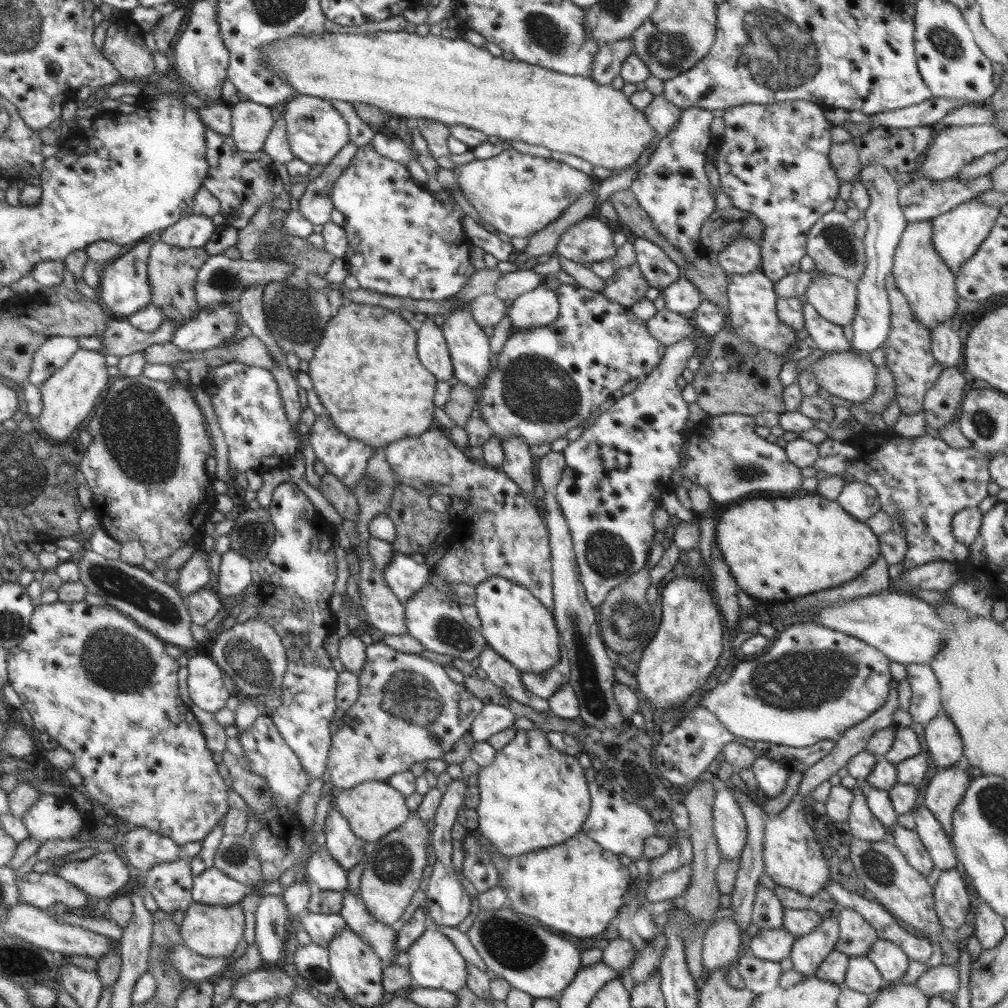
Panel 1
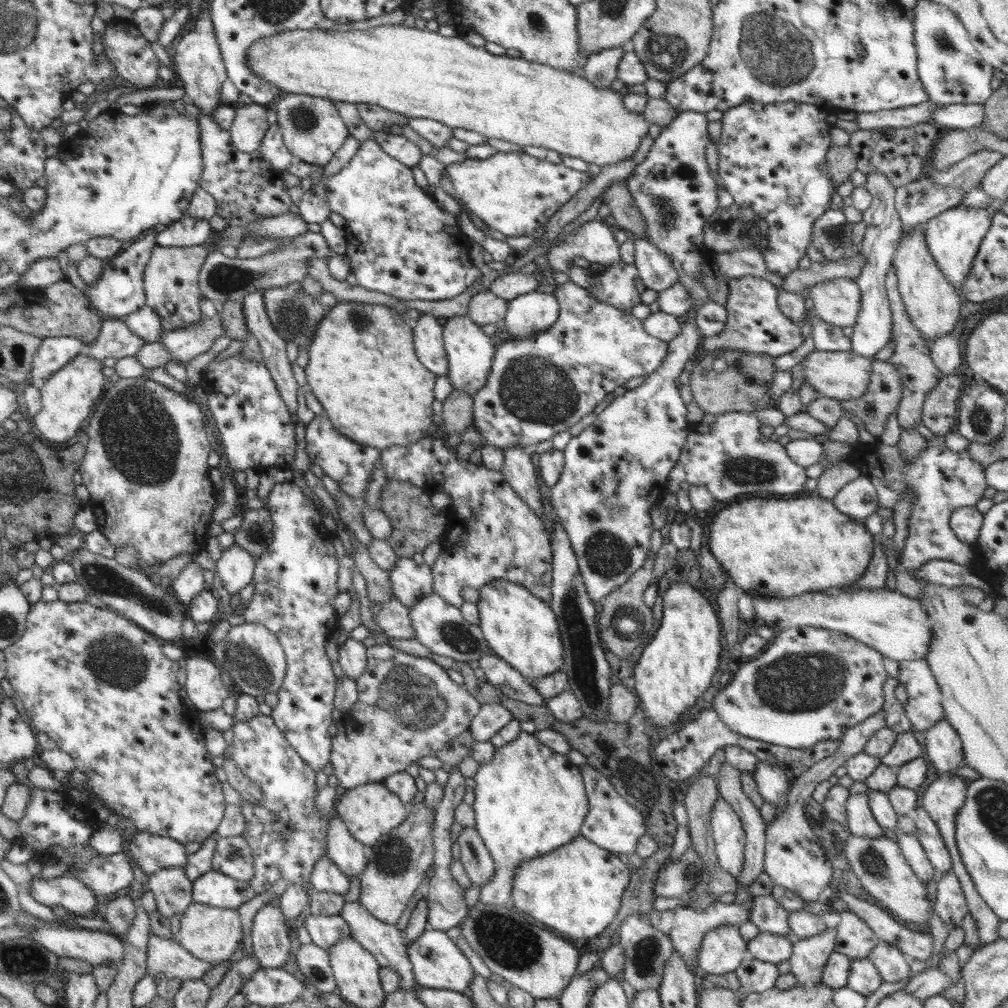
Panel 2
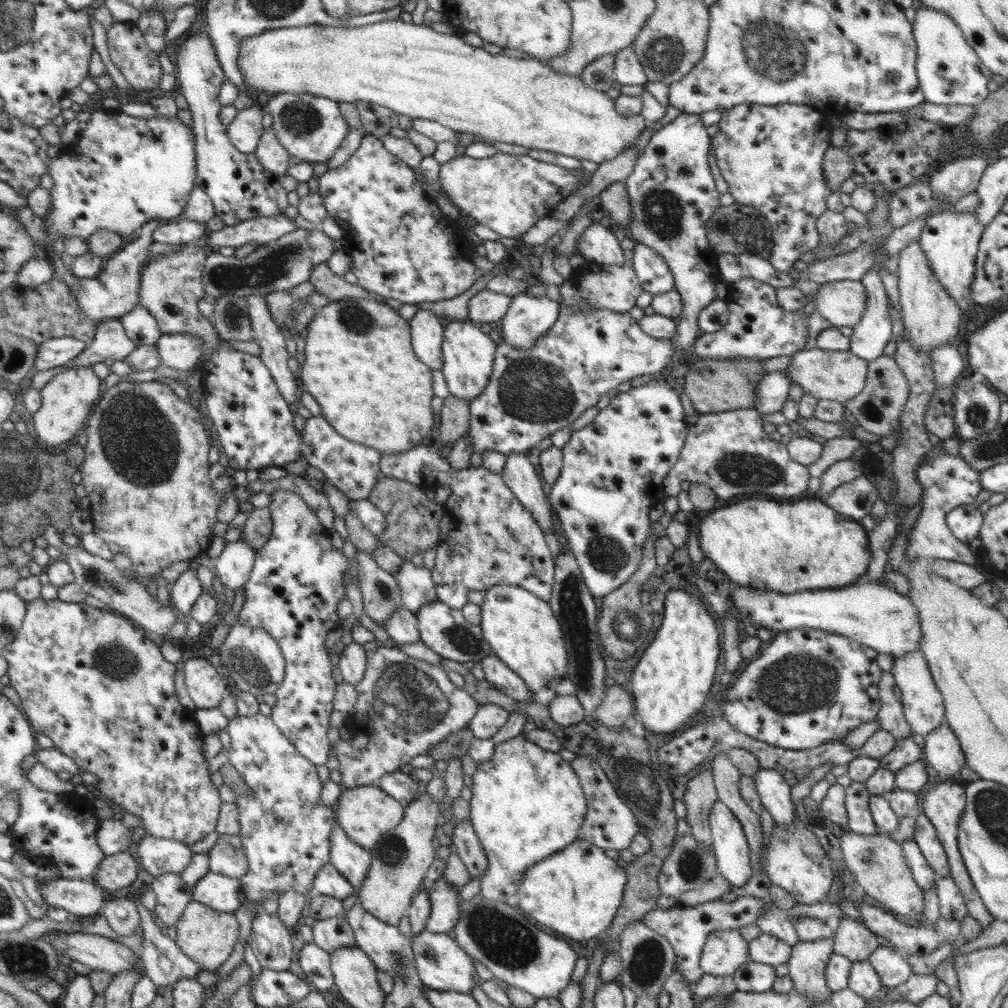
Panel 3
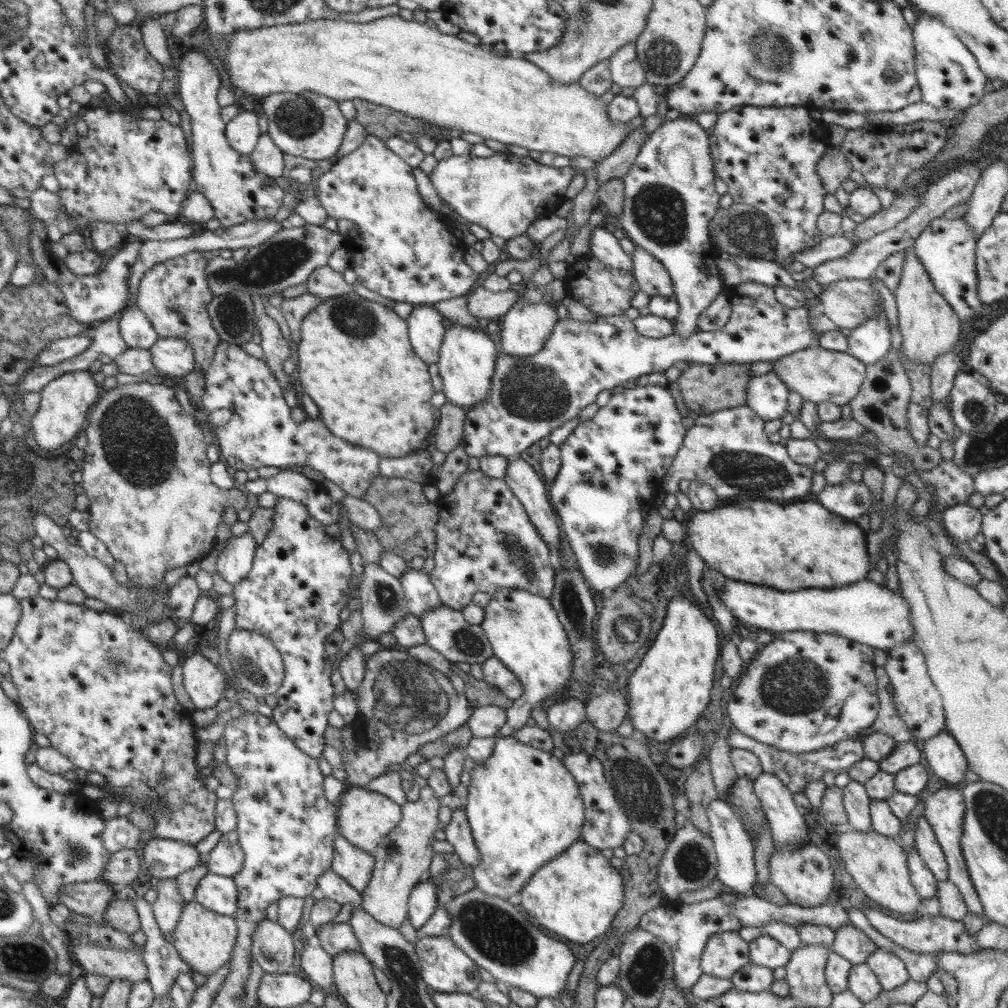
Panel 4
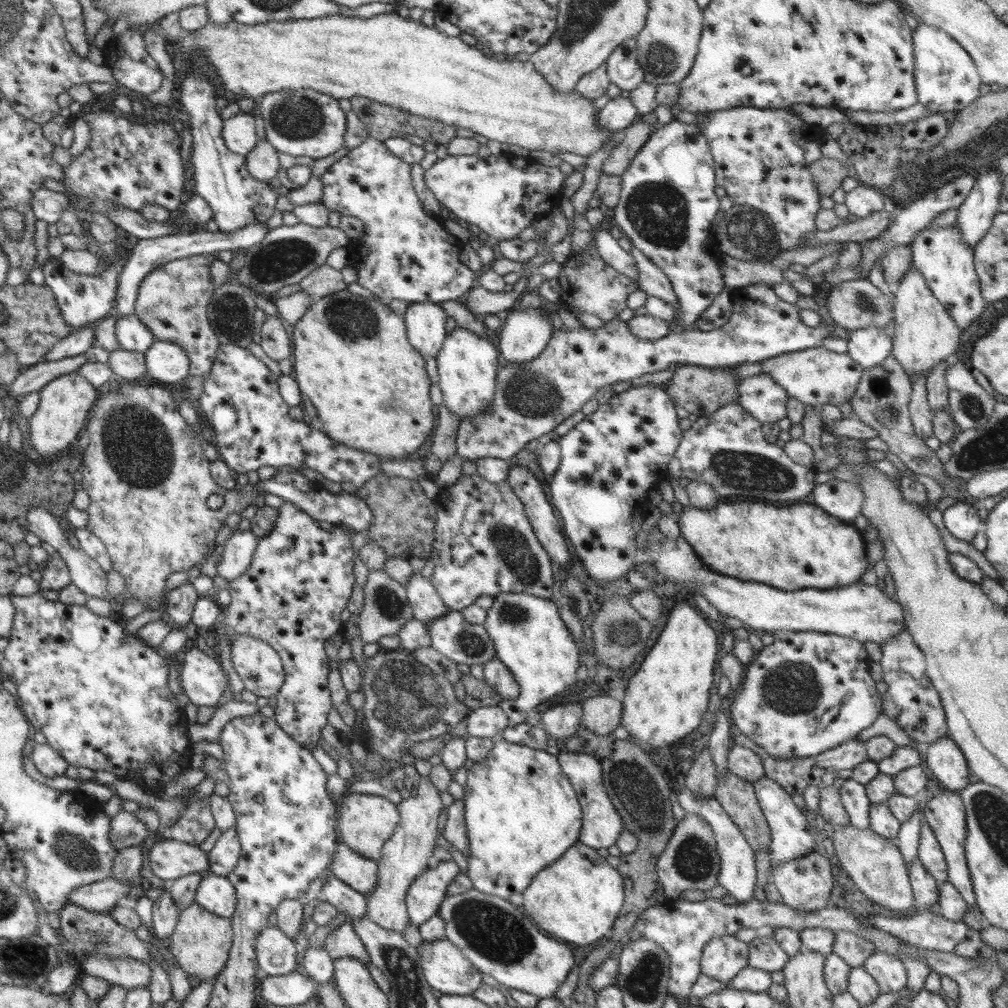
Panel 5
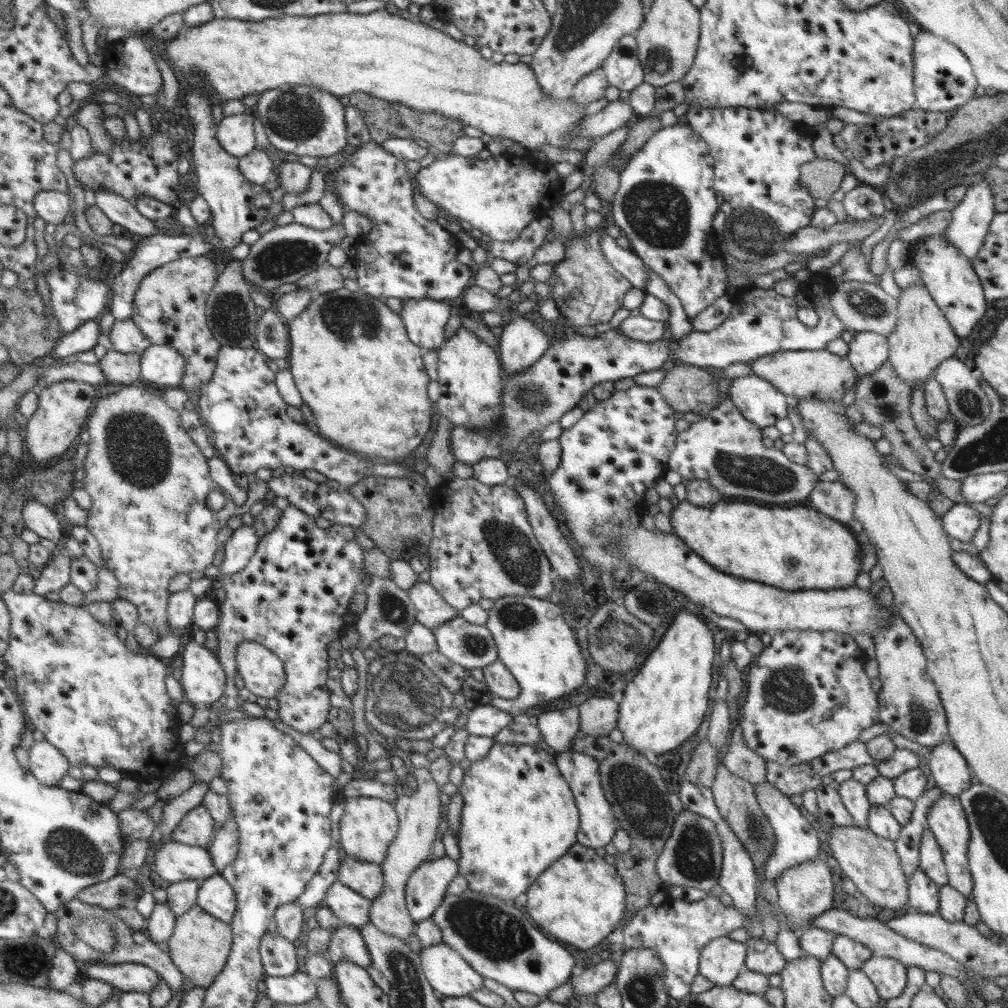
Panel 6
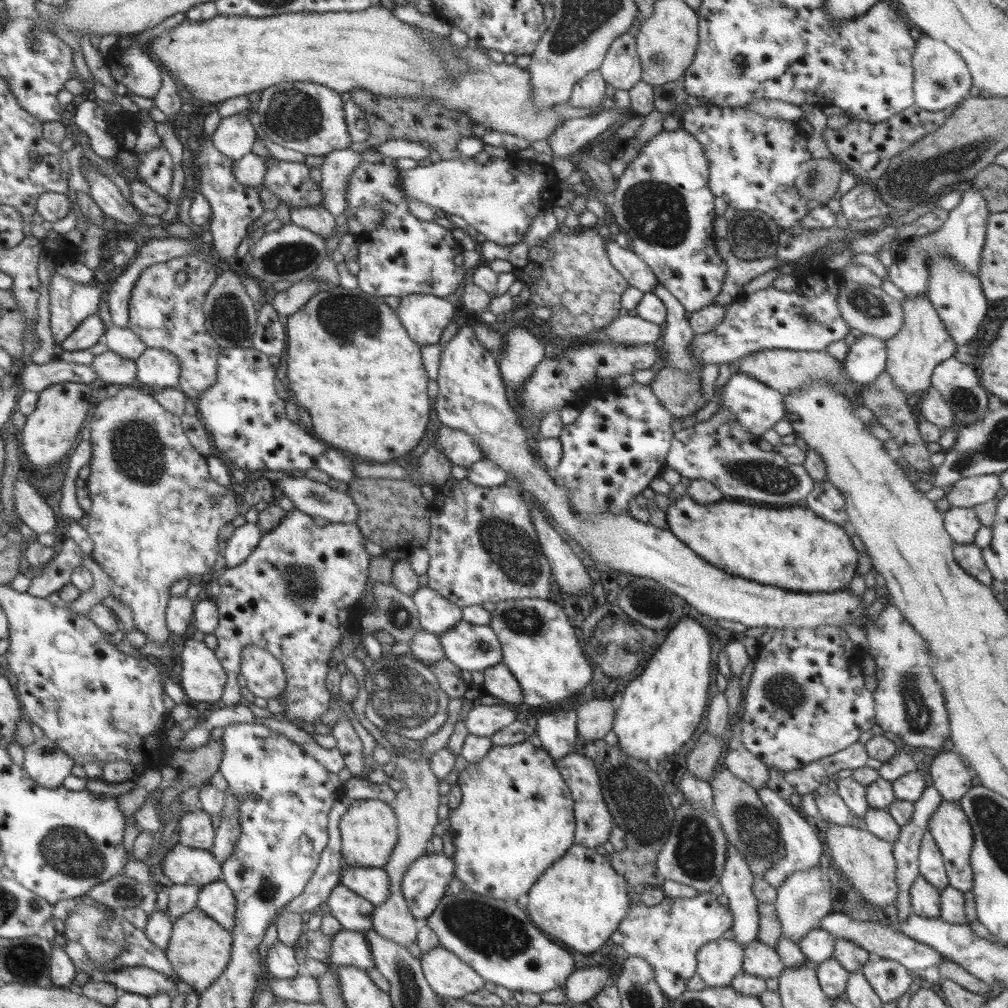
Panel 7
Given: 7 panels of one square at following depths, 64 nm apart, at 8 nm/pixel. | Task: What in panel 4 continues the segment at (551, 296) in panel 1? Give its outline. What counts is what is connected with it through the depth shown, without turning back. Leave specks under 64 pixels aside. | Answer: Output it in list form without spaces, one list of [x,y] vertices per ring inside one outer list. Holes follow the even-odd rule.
[[[520,297],[499,320],[503,350],[513,357],[542,350],[558,321],[556,311],[552,302],[528,303]]]

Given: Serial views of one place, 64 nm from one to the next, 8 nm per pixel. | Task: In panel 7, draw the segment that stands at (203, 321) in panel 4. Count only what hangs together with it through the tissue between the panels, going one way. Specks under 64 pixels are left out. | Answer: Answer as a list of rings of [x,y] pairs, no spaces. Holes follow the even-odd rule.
[[[185,255],[184,257],[177,257],[168,261],[158,262],[153,264],[152,266],[147,266],[146,270],[142,271],[142,274],[139,274],[138,280],[135,280],[131,297],[129,300],[128,310],[129,310],[129,327],[131,331],[136,334],[140,340],[144,341],[144,344],[148,348],[163,348],[168,352],[174,354],[176,358],[179,360],[180,365],[180,376],[179,376],[179,386],[178,390],[182,391],[186,396],[198,397],[202,394],[202,392],[206,391],[206,388],[210,388],[210,386],[214,385],[217,377],[217,356],[221,351],[219,344],[212,338],[205,327],[205,314],[203,311],[203,306],[205,303],[205,298],[207,292],[212,288],[213,282],[217,277],[216,274],[216,266],[212,263],[208,263],[207,261],[200,260],[200,258],[196,258],[194,256]],[[177,272],[186,272],[186,281],[182,285],[178,285],[176,283],[176,273]]]

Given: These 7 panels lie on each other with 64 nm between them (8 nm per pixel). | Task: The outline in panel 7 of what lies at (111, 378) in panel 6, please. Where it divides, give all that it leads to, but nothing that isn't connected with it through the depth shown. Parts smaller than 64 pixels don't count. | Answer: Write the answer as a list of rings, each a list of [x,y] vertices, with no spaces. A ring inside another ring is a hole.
[[[110,349],[100,355],[96,355],[90,366],[97,374],[101,385],[106,387],[111,385],[136,385],[136,361],[122,358],[118,353],[112,352]]]

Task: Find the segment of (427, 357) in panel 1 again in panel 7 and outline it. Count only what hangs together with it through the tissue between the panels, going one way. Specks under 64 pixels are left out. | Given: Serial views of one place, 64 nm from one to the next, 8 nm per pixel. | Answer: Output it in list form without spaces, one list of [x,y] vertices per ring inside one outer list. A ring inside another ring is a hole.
[[[409,294],[400,298],[397,312],[410,338],[421,347],[437,344],[442,332],[454,318],[452,299],[430,294]]]

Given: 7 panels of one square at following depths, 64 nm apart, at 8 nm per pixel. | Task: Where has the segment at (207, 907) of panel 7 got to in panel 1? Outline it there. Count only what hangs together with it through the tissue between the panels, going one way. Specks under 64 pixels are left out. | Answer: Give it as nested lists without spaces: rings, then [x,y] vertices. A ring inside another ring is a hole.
[[[208,868],[193,877],[191,897],[194,902],[209,905],[238,905],[254,887],[242,884],[218,870]]]

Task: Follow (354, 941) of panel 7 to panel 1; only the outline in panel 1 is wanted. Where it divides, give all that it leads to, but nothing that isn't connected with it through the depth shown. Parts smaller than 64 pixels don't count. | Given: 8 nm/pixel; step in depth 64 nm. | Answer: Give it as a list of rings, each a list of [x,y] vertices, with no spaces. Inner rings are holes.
[[[308,911],[301,917],[303,930],[310,935],[311,942],[328,948],[330,941],[337,932],[347,927],[345,920],[339,914],[320,914]]]

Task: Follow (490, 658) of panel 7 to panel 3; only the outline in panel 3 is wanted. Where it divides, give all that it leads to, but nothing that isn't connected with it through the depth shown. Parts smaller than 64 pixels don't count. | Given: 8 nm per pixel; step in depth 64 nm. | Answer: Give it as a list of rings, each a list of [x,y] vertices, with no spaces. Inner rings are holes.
[[[436,600],[436,602],[424,604],[415,616],[418,620],[420,641],[442,659],[454,660],[458,663],[479,663],[488,656],[494,656],[492,648],[484,640],[481,628],[469,624],[463,618],[462,612],[450,608],[444,602]]]

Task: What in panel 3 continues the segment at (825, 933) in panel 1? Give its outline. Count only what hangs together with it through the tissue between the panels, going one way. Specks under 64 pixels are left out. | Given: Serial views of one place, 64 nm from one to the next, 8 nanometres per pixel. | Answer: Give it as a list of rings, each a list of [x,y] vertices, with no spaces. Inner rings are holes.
[[[818,939],[811,941],[798,941],[791,946],[791,957],[788,959],[788,976],[793,980],[794,988],[798,994],[808,997],[814,1004],[829,1002],[833,993],[825,979],[825,968],[833,953],[833,939]]]

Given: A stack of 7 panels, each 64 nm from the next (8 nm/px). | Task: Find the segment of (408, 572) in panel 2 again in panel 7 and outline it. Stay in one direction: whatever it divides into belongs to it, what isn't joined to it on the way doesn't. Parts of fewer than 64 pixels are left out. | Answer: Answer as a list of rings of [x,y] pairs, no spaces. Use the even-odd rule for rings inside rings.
[[[419,586],[411,598],[418,610],[421,628],[436,637],[463,620],[462,609],[427,586]]]

